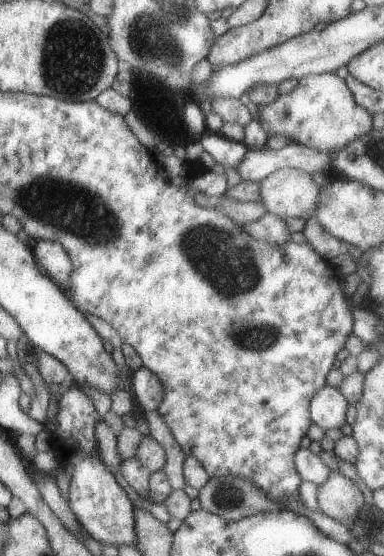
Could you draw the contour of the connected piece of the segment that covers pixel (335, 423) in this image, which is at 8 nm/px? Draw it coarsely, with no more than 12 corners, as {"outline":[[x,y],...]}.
{"outline":[[326,384],[310,402],[322,431],[346,424],[349,401]]}

